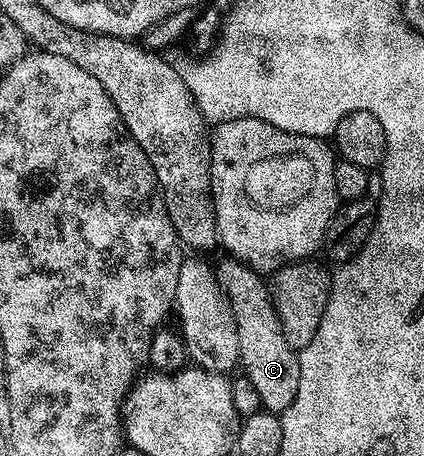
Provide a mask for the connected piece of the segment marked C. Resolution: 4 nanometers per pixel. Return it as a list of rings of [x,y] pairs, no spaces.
[[[224,257],[220,264],[215,264],[214,270],[216,280],[224,290],[224,296],[228,298],[228,304],[234,313],[240,350],[239,366],[242,368],[243,378],[254,385],[261,408],[271,415],[281,416],[286,409],[290,409],[290,405],[294,405],[294,397],[298,397],[300,356],[282,333],[282,325],[272,304],[269,284],[265,280],[263,283],[260,280],[263,278],[239,259]]]

